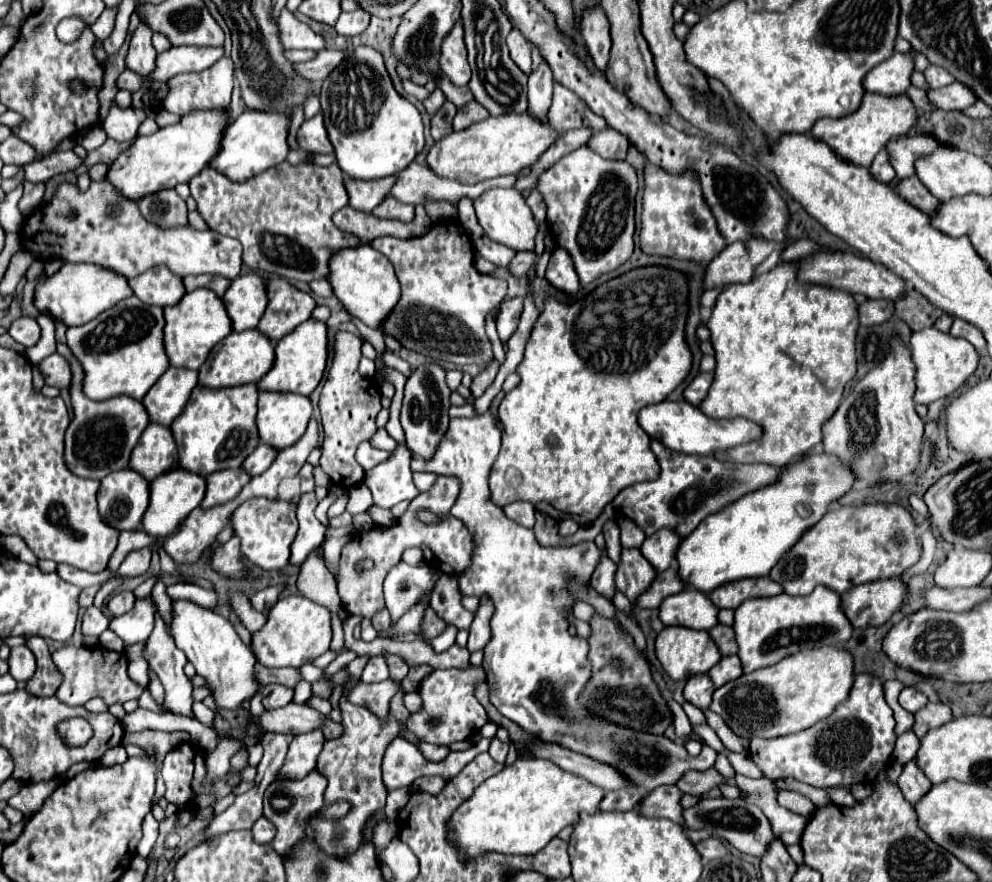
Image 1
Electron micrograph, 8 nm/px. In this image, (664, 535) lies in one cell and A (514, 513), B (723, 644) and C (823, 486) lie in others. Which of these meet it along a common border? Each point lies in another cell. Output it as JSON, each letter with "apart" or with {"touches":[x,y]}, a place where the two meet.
{"A":"apart","B":"apart","C":{"touches":[675,551]}}

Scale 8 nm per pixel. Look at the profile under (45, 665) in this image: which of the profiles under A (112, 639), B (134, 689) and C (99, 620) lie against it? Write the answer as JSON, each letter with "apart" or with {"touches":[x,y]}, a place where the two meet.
{"A":"apart","B":{"touches":[57,670]},"C":"apart"}

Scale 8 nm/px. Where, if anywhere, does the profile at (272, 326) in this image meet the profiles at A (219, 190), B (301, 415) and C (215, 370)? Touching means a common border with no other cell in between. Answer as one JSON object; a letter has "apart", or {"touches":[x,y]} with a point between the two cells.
{"A":{"touches":[283,278]},"B":"apart","C":{"touches":[265,334]}}

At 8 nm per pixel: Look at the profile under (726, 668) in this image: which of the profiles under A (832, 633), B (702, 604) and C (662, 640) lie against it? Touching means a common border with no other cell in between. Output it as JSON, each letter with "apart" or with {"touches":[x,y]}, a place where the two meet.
{"A":{"touches":[740,663]},"B":"apart","C":{"touches":[713,665]}}

